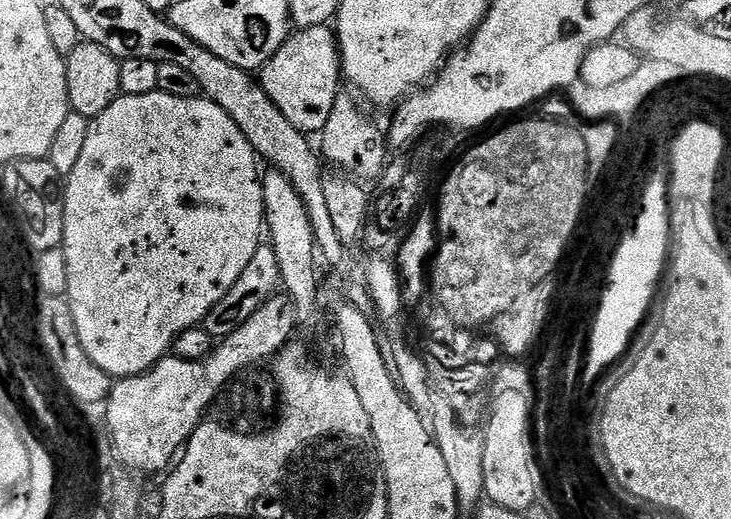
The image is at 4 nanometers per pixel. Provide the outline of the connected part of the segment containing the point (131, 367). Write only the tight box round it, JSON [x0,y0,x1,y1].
[60,91,265,378]

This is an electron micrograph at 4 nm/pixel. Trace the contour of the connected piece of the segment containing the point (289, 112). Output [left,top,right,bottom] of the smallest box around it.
[258,26,341,134]

